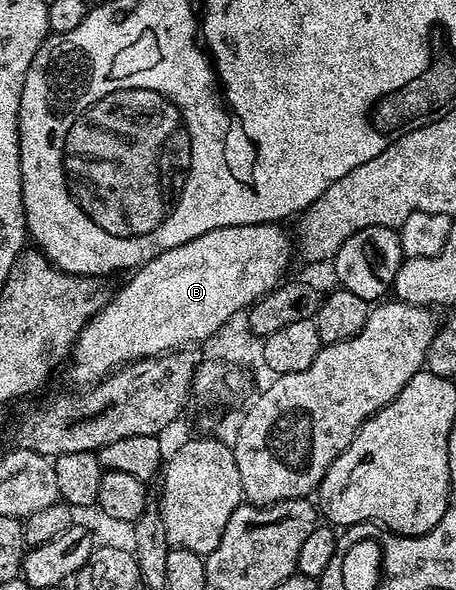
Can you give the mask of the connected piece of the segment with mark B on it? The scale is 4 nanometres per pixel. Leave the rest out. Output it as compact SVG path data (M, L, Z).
M274 223L210 230L182 246L158 253L153 260L135 269L127 277L129 280L117 292L111 293L104 309L93 316L92 321L80 332L66 364L69 378L80 384L76 386L91 386L135 360L149 360L151 356L162 356L166 352L196 346L192 344L203 345L232 315L250 309L268 292L280 287L292 256L294 260L293 237L289 233L287 236L280 228L283 227L279 223Z

